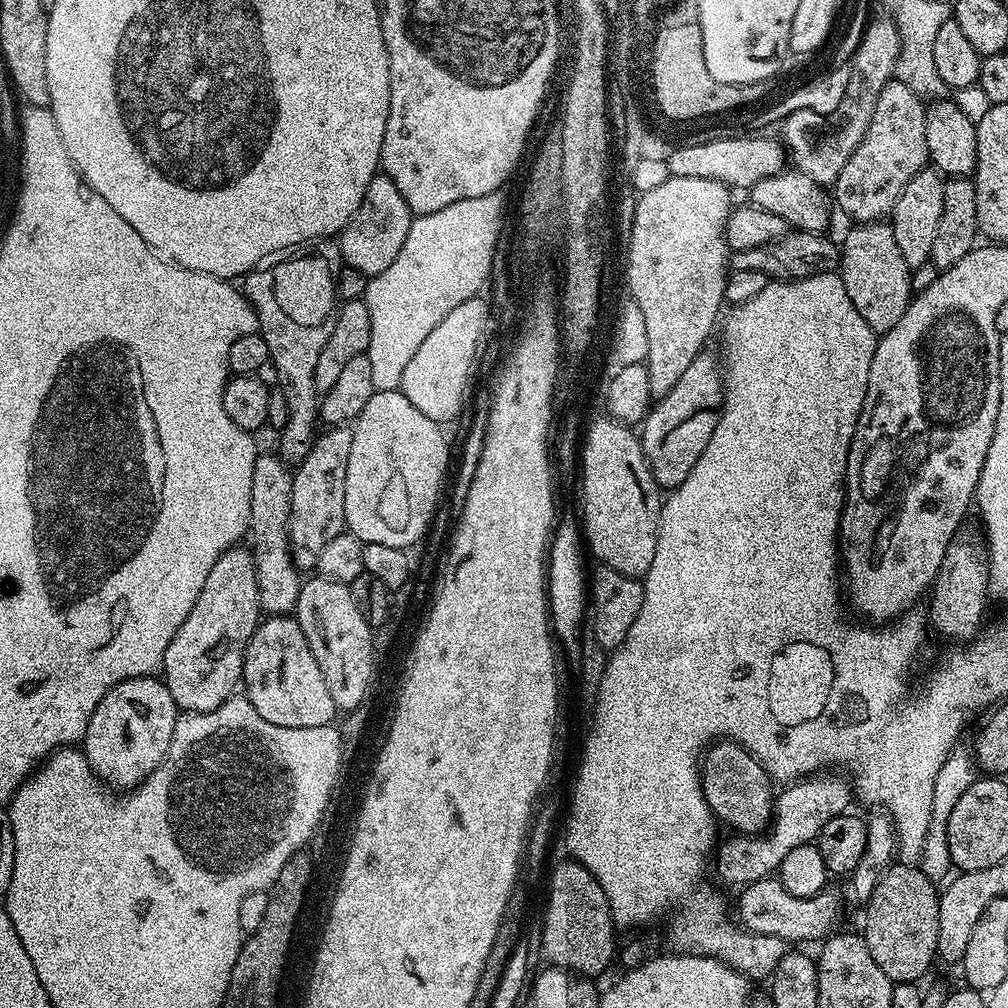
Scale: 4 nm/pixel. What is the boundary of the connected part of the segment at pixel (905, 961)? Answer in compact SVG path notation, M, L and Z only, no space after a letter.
M893 863L884 869L877 880L874 890L870 894L868 903L863 909L864 929L862 935L866 946L870 950L870 958L882 966L882 974L897 984L911 984L923 981L928 967L937 963L938 946L938 922L939 922L939 900L938 888L934 881L920 871L919 867L908 864Z

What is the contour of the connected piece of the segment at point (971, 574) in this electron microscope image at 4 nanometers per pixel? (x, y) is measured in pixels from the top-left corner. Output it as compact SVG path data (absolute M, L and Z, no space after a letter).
M957 532L950 546L946 546L946 558L942 558L940 572L930 589L932 610L927 619L930 621L931 631L933 628L938 635L945 636L948 640L971 641L981 631L980 623L984 620L984 611L988 608L988 600L990 601L988 554L982 543L981 533L976 532Z

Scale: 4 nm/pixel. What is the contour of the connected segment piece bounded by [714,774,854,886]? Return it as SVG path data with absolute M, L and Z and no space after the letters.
M813 774L789 783L785 787L788 789L775 797L772 822L767 831L763 834L732 834L725 844L723 841L714 852L714 868L716 864L721 882L747 886L771 877L794 846L813 843L830 818L845 815L849 811L848 803L853 803L854 789L843 775L832 775L840 774Z

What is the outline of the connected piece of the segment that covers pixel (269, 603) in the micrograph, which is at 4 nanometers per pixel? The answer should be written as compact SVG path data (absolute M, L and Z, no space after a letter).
M276 454L257 455L254 478L250 482L250 522L246 536L249 541L252 539L250 551L258 578L260 610L268 616L289 615L296 607L302 583L301 573L292 560L292 544L288 541L291 497L292 472L289 465Z

